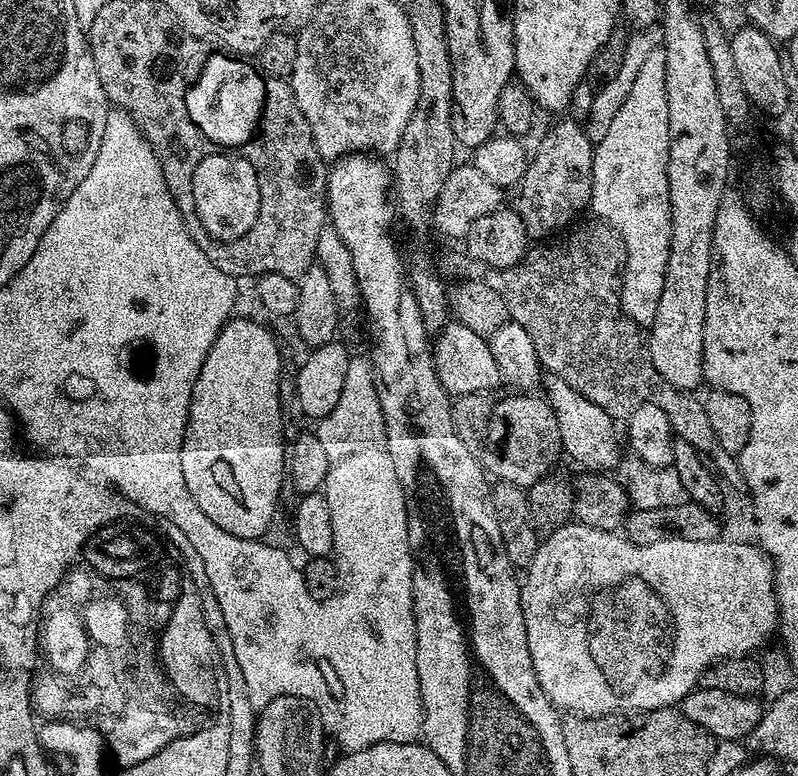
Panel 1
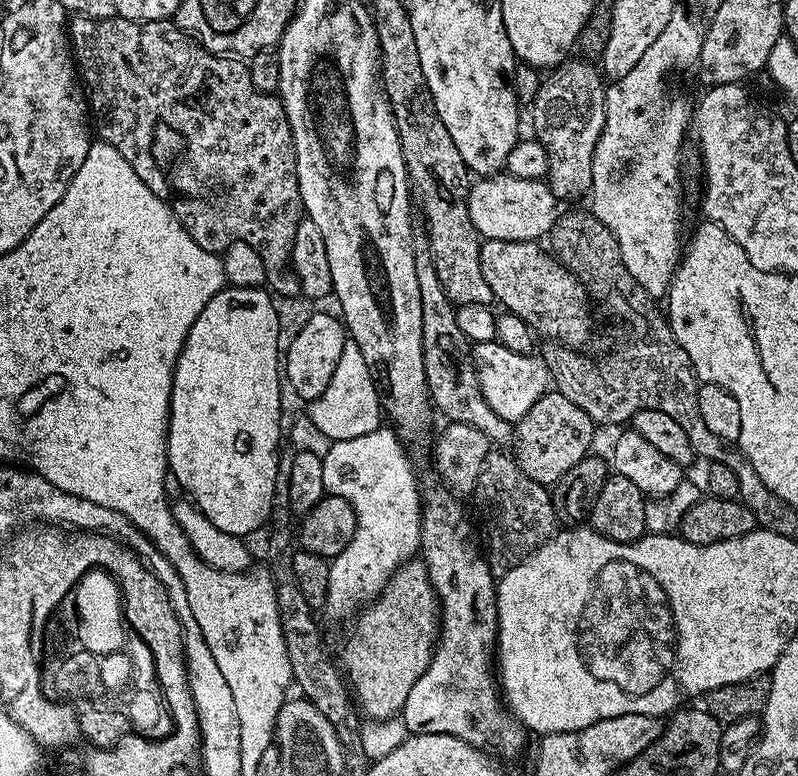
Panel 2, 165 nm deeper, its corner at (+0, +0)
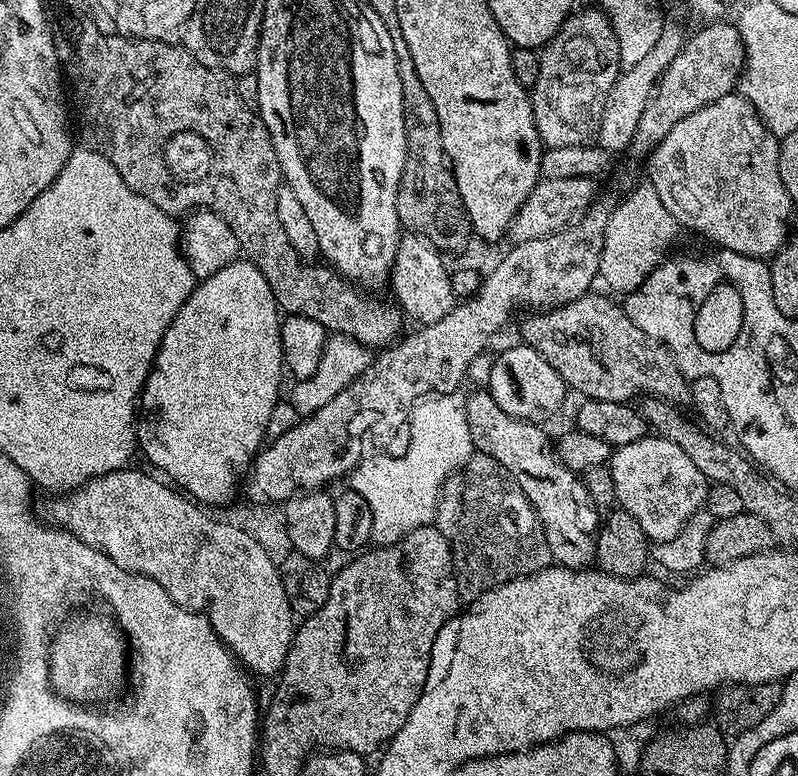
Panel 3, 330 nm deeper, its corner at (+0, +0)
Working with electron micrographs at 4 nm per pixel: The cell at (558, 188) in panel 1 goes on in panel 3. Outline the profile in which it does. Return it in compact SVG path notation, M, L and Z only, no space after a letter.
M599 7L573 11L564 24L554 34L554 38L544 45L540 52L538 82L530 90L534 126L540 135L540 143L554 146L582 146L593 143L600 135L602 114L606 110L606 98L620 76L622 67L619 60L618 38L607 14Z

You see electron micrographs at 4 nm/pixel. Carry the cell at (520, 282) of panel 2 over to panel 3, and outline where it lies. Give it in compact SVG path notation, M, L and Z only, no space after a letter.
M585 294L582 298L578 298L574 302L569 304L562 304L558 308L549 308L547 310L536 310L520 324L520 332L522 335L523 343L527 344L528 347L538 350L538 354L542 354L542 358L546 358L546 362L550 362L550 366L554 366L554 370L559 376L564 379L565 385L569 389L572 388L576 392L581 392L581 397L590 400L601 400L602 402L622 402L623 404L635 401L635 396L639 398L659 398L661 400L667 400L669 404L677 406L684 406L689 403L690 400L690 384L685 379L683 373L680 372L679 367L676 365L676 360L672 354L668 351L666 345L661 344L652 337L648 337L647 334L643 333L642 330L634 326L634 323L626 316L623 307L619 303L616 304L611 300L613 297L608 296L596 296L597 294Z

